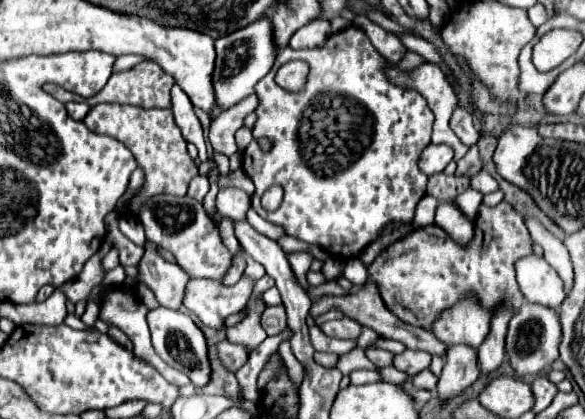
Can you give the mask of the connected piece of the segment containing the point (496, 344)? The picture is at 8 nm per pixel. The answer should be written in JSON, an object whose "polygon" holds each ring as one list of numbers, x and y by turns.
{"polygon":[[498,308,496,314,492,316,492,330,488,338,482,342,482,346,476,348,480,374,490,374,500,368,504,360,504,338,510,318,512,318,512,310,506,308]]}

